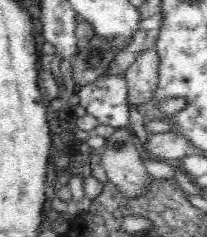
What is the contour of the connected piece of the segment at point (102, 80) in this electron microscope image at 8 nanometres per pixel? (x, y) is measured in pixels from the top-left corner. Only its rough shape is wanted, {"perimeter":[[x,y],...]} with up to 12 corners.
{"perimeter":[[102,74],[78,92],[102,125],[130,129],[125,74]]}

